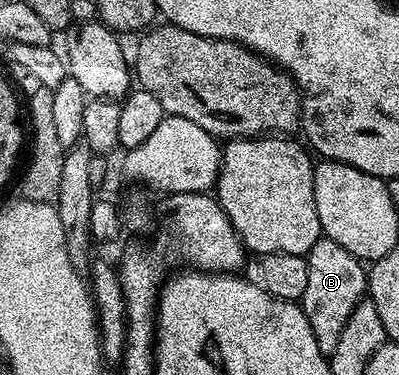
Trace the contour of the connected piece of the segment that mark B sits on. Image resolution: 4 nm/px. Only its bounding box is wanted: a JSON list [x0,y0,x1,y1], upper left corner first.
[299,236,367,356]

